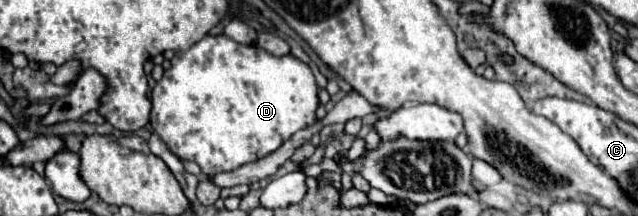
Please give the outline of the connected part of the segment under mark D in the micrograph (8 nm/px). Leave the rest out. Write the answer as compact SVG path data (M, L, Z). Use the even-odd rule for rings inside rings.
M207 35L189 51L171 59L171 69L151 93L151 127L183 161L195 161L205 175L233 171L281 147L295 131L311 125L319 107L311 69L293 55L275 57L257 45L241 45L225 35Z

